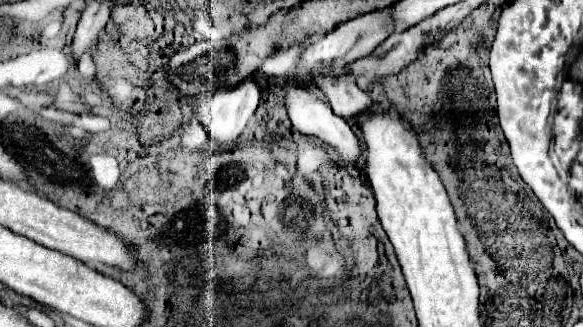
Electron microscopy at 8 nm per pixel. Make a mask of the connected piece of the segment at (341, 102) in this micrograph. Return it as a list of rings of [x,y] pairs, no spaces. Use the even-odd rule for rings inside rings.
[[[351,76],[317,78],[321,92],[327,96],[333,112],[341,118],[353,118],[373,106],[373,100],[357,88]]]

